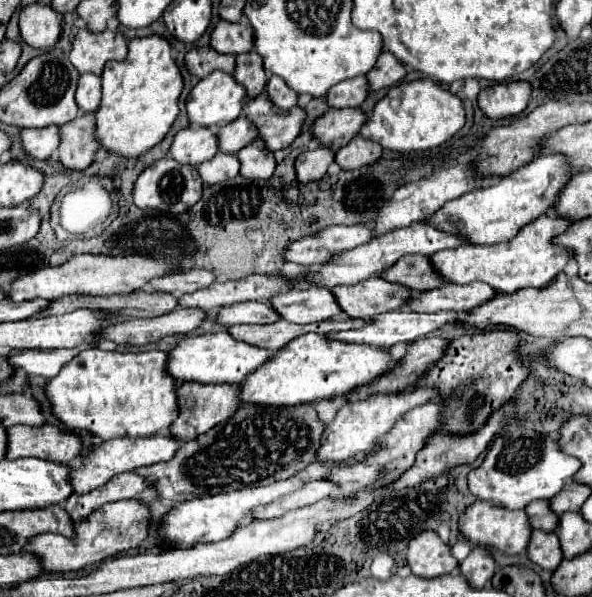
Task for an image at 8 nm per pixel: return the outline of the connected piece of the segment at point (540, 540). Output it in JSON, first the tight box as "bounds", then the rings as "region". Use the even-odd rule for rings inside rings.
{"bounds":[528,530,564,570],"region":[[[542,530],[532,532],[528,556],[532,562],[536,562],[540,568],[546,570],[556,570],[564,558],[558,536],[554,532],[542,532]]]}

